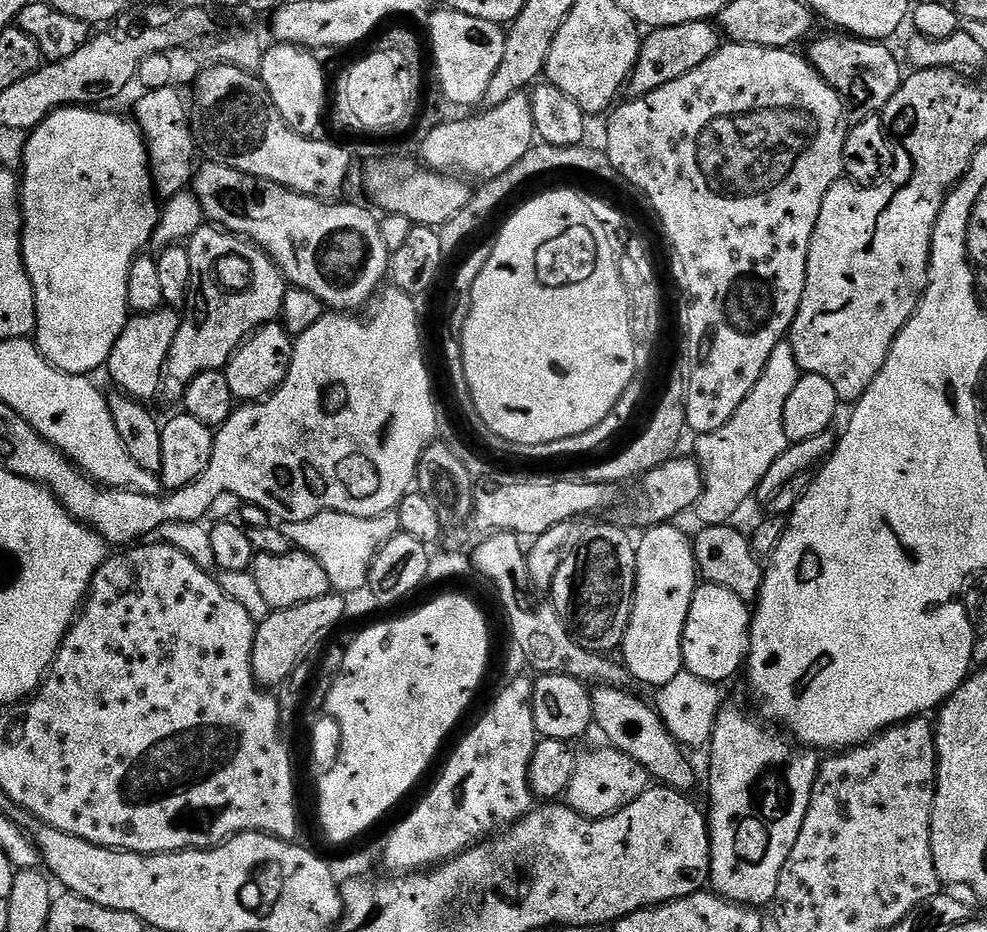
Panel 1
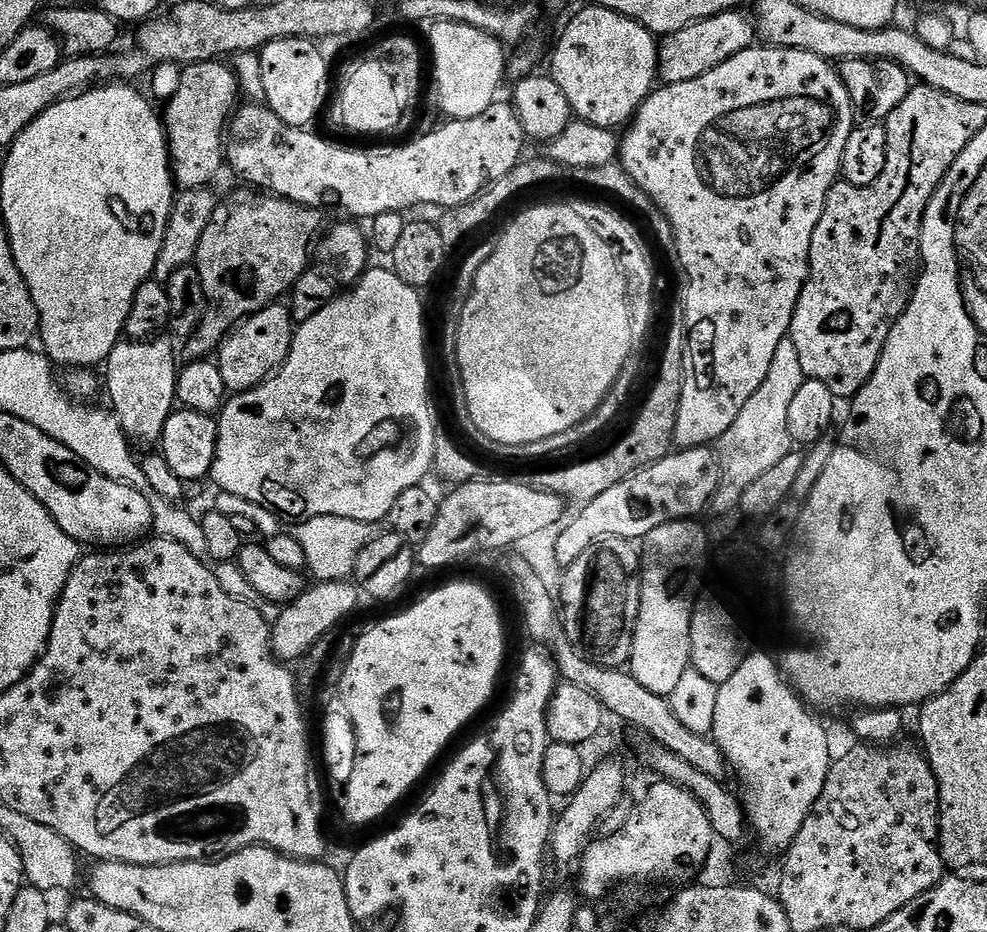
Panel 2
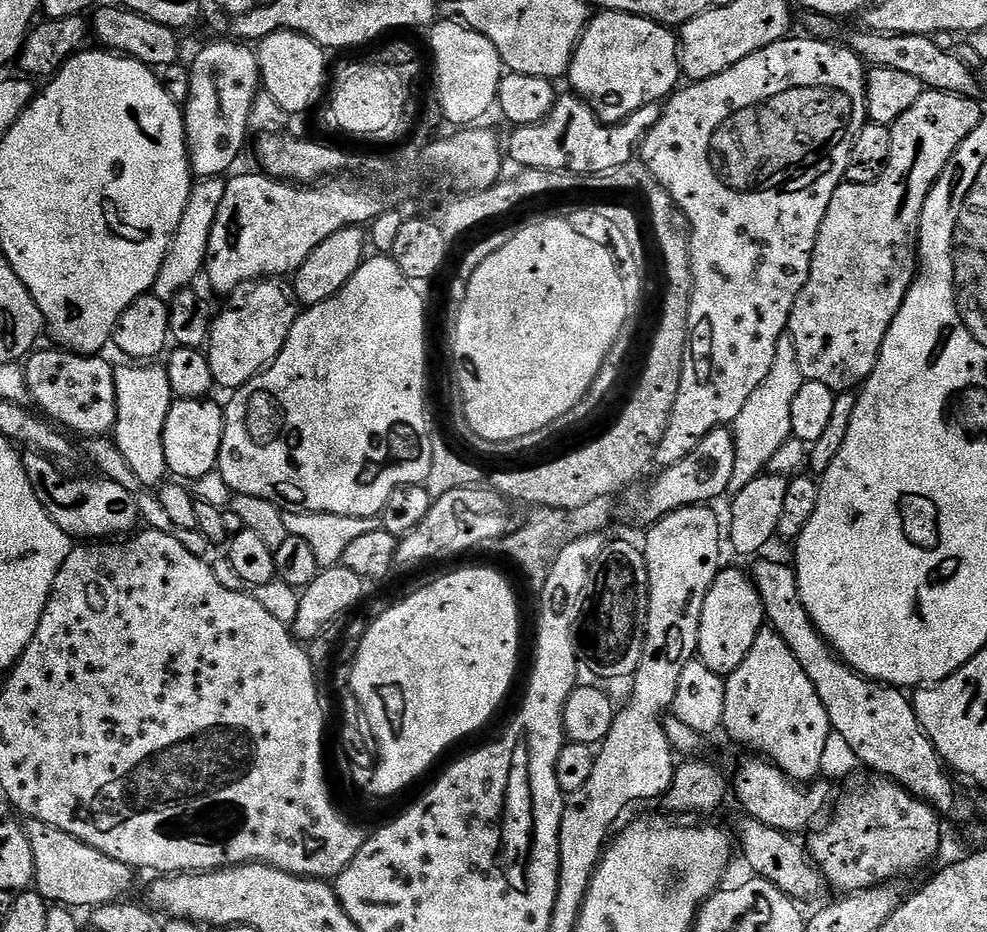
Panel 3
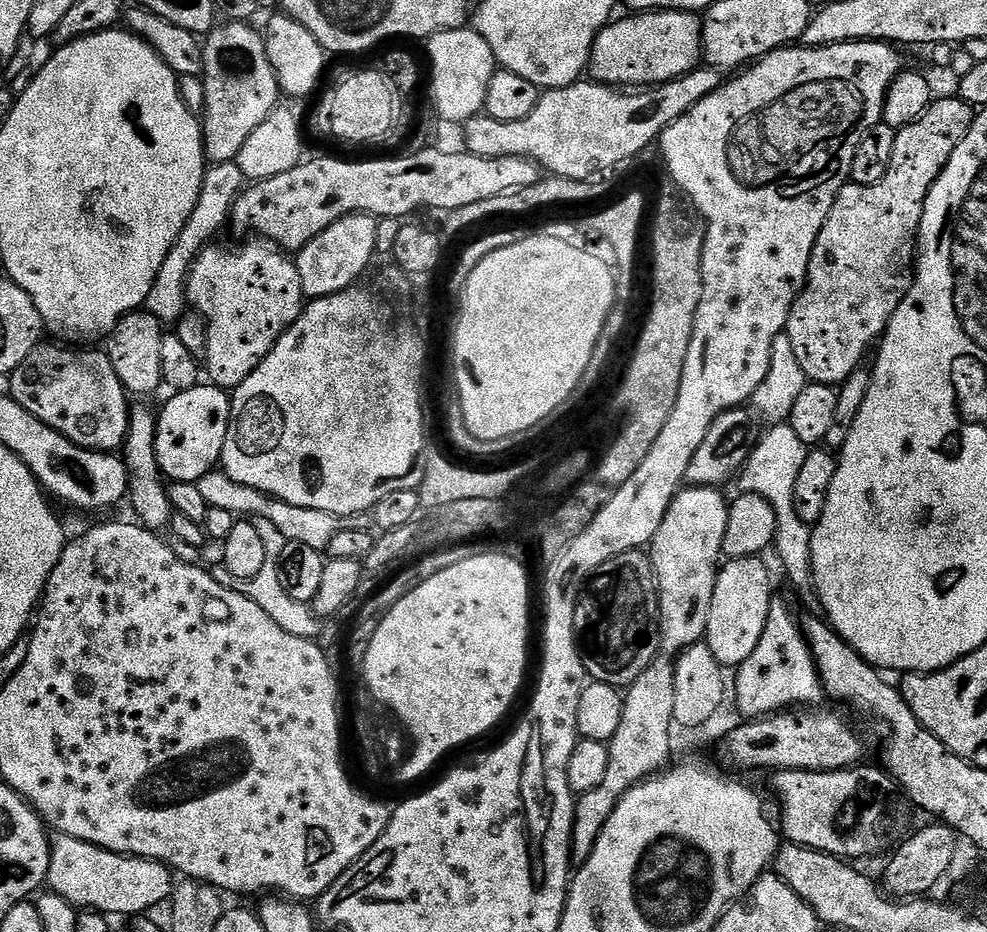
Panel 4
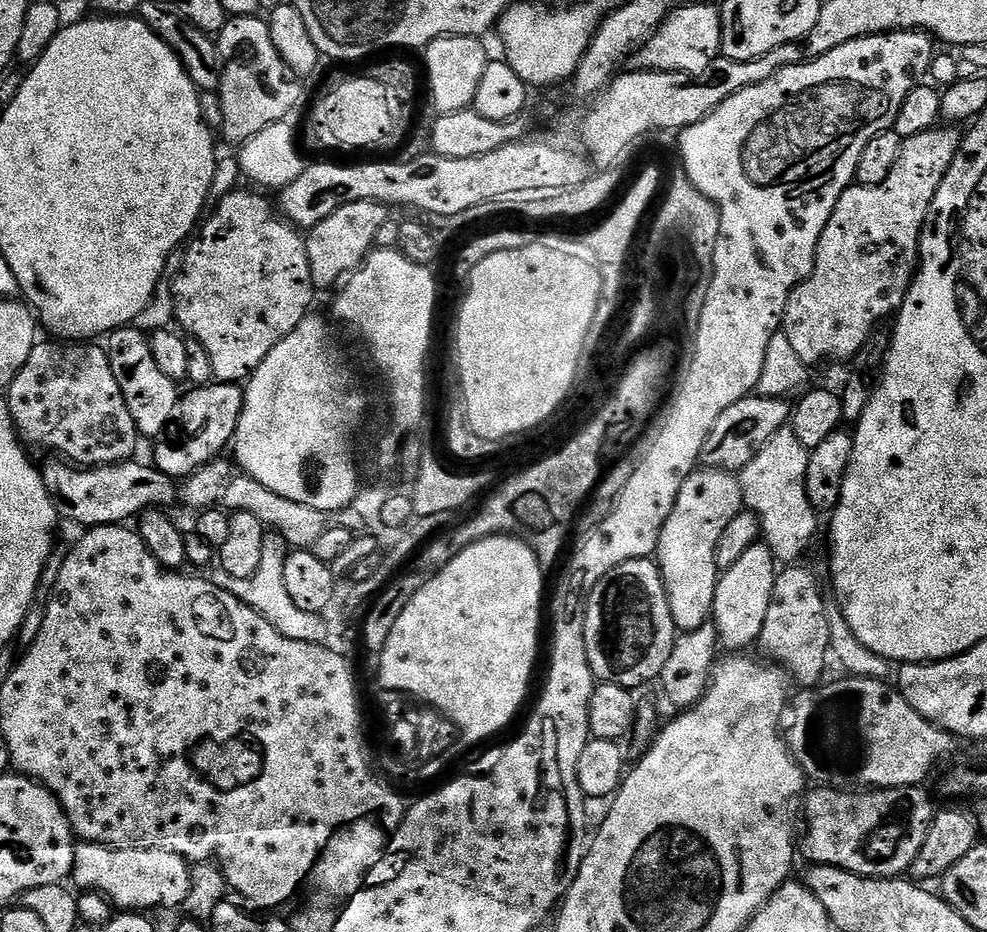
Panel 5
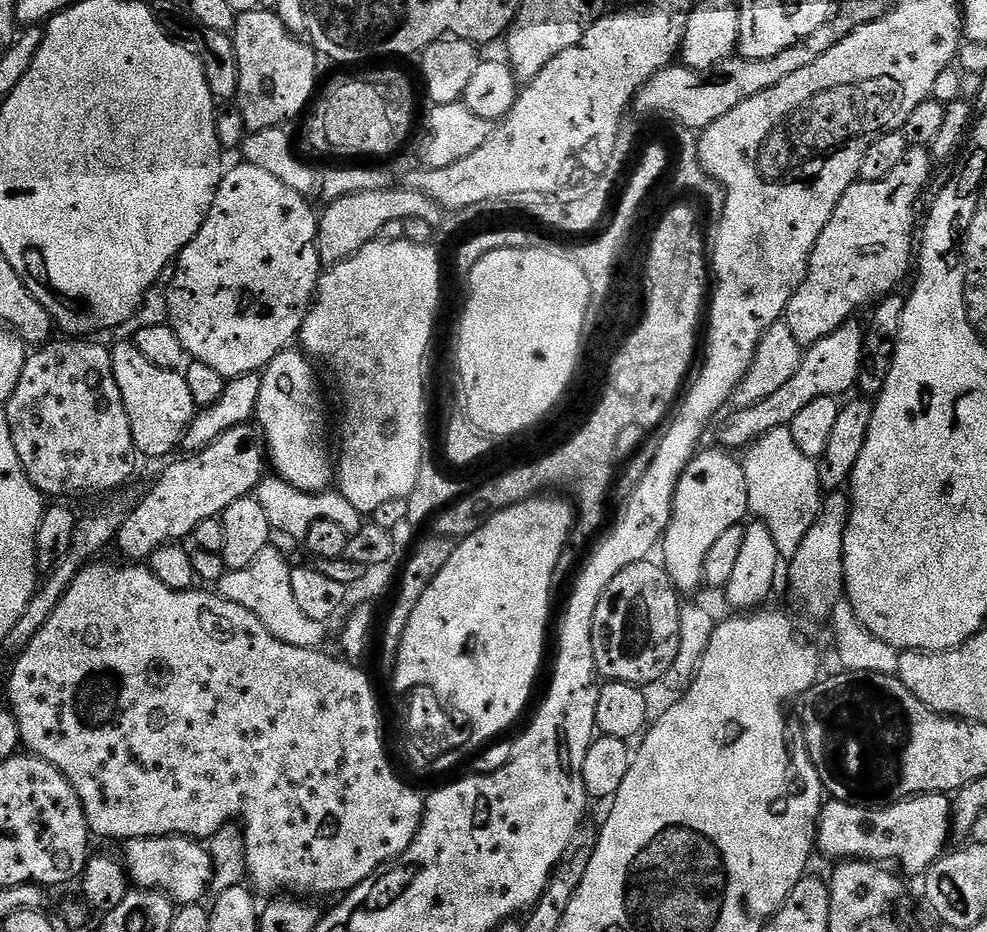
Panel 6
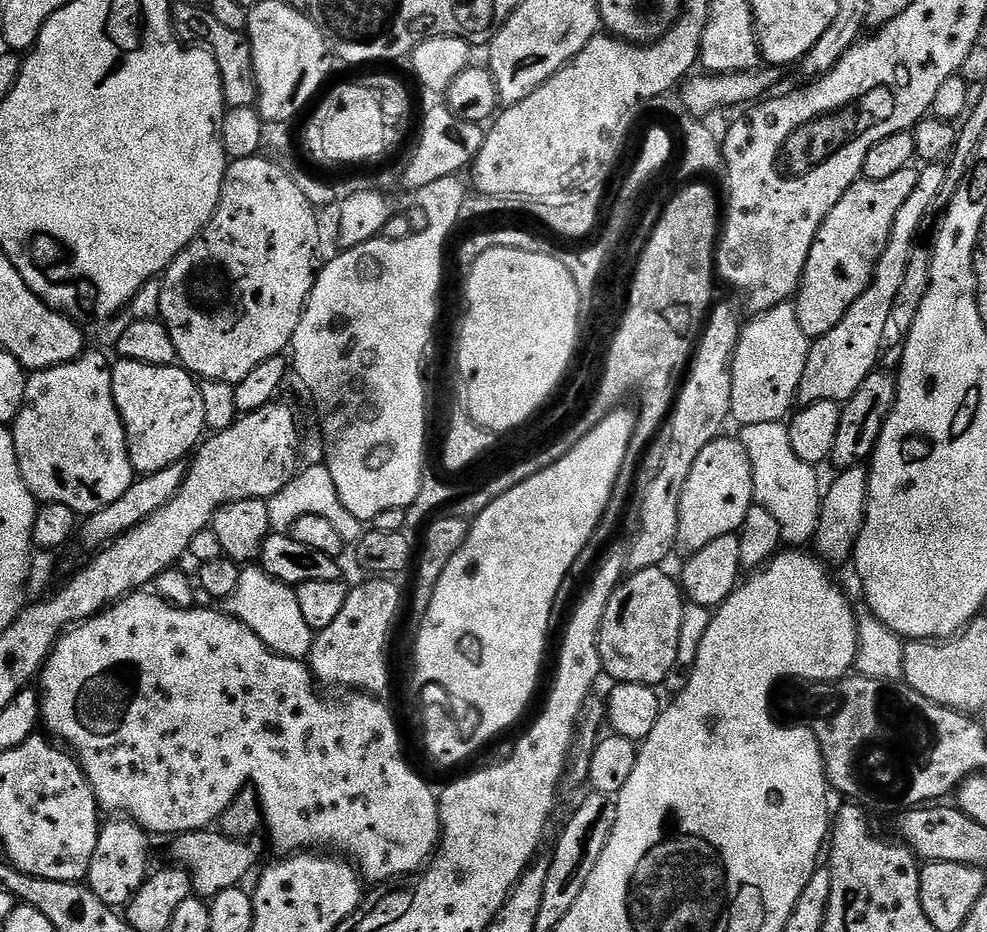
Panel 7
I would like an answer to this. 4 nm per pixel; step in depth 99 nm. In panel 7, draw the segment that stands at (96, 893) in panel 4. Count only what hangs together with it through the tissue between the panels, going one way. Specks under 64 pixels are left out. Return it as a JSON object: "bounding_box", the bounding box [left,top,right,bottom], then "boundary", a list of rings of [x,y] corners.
{"bounding_box":[172,830,256,898],"boundary":[[[219,830],[182,832],[173,840],[176,840],[172,844],[172,856],[176,859],[173,861],[190,869],[195,895],[201,898],[211,898],[222,890],[243,885],[248,871],[256,864],[256,852],[247,839],[225,836]]]}

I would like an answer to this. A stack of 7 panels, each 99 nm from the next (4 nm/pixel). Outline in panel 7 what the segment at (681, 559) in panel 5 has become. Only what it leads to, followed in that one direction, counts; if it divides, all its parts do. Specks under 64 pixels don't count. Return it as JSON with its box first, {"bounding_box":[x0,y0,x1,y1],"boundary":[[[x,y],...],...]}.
{"bounding_box":[676,434,754,554],"boundary":[[[728,434],[721,435],[714,442],[710,442],[710,446],[706,446],[706,450],[702,450],[702,454],[698,454],[698,458],[694,462],[694,470],[690,470],[690,478],[686,478],[686,486],[682,490],[682,502],[678,506],[678,534],[676,535],[676,543],[682,549],[685,548],[685,553],[691,554],[706,546],[706,542],[710,542],[714,538],[722,538],[731,532],[739,533],[740,527],[744,525],[746,514],[751,510],[754,503],[752,489],[752,464],[748,457],[747,450],[740,444],[739,439],[728,437]]]}

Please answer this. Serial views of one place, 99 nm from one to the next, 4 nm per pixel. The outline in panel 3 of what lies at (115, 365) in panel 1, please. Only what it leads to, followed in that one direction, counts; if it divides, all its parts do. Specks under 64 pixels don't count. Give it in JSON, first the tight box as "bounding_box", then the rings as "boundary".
{"bounding_box":[114,362,174,490],"boundary":[[[132,362],[129,368],[116,368],[116,427],[114,443],[126,458],[126,466],[134,472],[141,489],[156,490],[169,475],[166,466],[164,431],[170,406],[174,402],[167,367],[156,362]]]}

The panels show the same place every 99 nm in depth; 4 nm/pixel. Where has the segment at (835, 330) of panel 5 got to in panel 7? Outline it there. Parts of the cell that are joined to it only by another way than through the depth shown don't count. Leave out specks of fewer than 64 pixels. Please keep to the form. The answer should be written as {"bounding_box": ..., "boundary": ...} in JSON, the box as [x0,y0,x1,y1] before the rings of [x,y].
{"bounding_box":[794,166,919,338],"boundary":[[[909,166],[898,170],[890,178],[881,180],[859,179],[838,198],[838,206],[826,214],[810,254],[806,258],[800,287],[794,297],[798,322],[810,338],[824,336],[850,310],[850,306],[868,289],[882,250],[894,226],[894,214],[910,198],[918,183],[919,171]]]}

